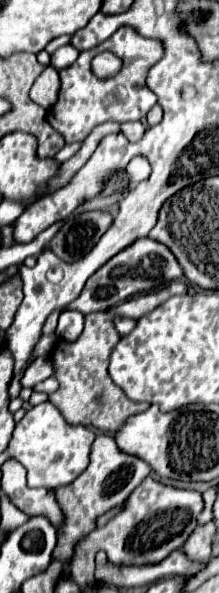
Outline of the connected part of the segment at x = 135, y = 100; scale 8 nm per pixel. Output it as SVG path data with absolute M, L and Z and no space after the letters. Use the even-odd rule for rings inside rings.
M132 27L118 29L110 39L100 43L94 49L82 51L78 59L60 71L60 97L58 103L48 111L48 123L58 131L66 143L84 141L90 131L106 121L140 121L146 113L156 105L156 95L146 87L146 73L148 69L164 55L162 43L154 39L146 39L138 35ZM100 51L112 51L116 57L122 59L122 69L118 75L110 79L98 79L92 69L90 61Z

